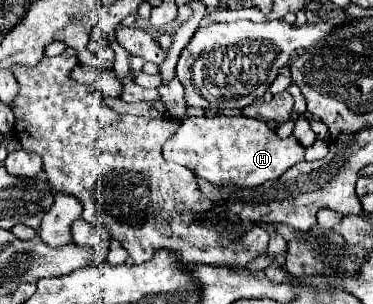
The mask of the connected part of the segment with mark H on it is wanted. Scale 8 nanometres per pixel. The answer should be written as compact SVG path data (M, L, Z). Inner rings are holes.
M190 116L186 118L178 132L164 144L162 156L168 162L176 162L196 176L218 184L218 186L238 186L254 188L266 180L276 180L282 172L304 160L304 146L294 138L278 138L266 122L246 118L246 116Z

